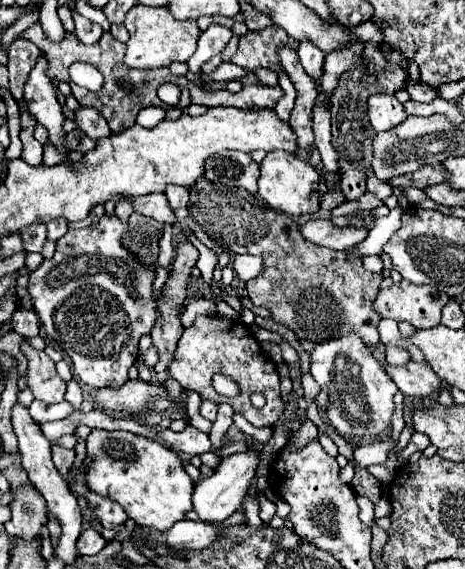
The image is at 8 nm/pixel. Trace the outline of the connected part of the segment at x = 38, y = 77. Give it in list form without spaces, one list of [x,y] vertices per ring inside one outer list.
[[[40,57],[40,63],[36,63],[36,67],[32,69],[32,75],[28,77],[28,83],[26,83],[26,89],[24,89],[24,103],[28,105],[28,113],[48,129],[50,133],[50,139],[52,143],[62,151],[66,153],[66,149],[62,149],[62,137],[64,137],[64,131],[60,131],[60,123],[64,121],[64,115],[62,115],[62,105],[58,103],[56,99],[56,91],[54,91],[54,85],[52,85],[52,79],[46,75],[44,71],[44,57]]]

